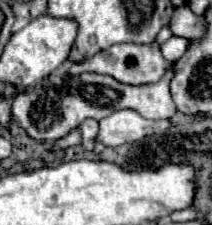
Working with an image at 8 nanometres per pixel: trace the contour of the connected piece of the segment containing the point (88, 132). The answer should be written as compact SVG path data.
M84 119L84 123L80 125L80 129L82 129L82 137L84 137L82 147L86 151L92 151L94 149L94 137L98 133L98 123L94 119Z

